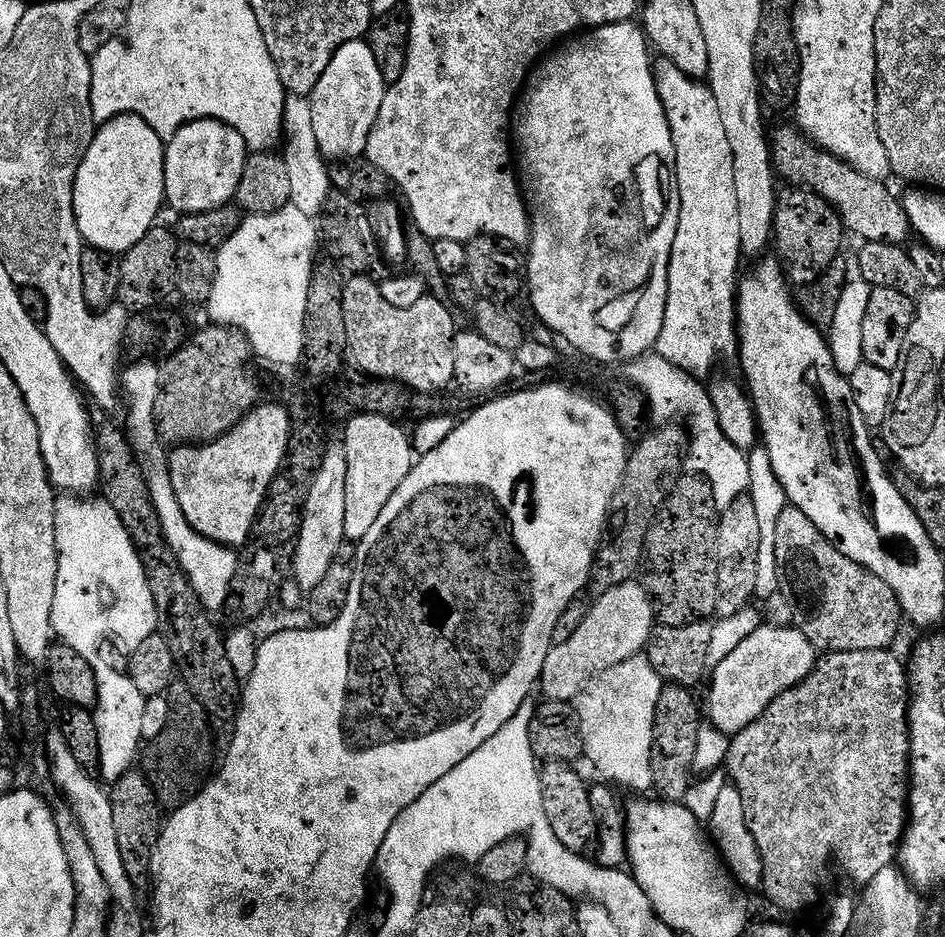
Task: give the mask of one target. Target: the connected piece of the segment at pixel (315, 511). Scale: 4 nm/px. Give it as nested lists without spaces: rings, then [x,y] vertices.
[[[329,443],[322,458],[322,466],[310,485],[310,498],[306,498],[302,530],[296,543],[296,559],[292,562],[295,583],[310,594],[326,578],[326,570],[341,555],[340,547],[346,544],[346,450],[343,443]]]

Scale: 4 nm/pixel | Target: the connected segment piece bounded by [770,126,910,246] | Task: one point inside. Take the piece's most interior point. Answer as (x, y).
(866, 206)

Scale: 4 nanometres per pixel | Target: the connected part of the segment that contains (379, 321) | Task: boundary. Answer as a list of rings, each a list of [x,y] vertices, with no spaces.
[[[351,277],[342,298],[351,363],[368,376],[396,380],[414,392],[443,393],[443,388],[454,381],[454,338],[458,331],[453,309],[445,304],[426,294],[414,306],[390,306],[376,282]]]

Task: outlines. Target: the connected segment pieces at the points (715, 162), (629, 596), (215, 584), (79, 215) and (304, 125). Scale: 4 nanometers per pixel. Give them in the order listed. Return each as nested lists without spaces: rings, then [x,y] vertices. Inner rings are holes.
[[[665,59],[655,65],[654,75],[656,89],[670,122],[670,134],[674,138],[676,189],[680,195],[678,234],[674,234],[674,250],[670,254],[668,267],[666,314],[662,318],[662,332],[658,334],[654,352],[692,376],[704,378],[719,356],[735,357],[738,352],[738,277],[741,275],[742,230],[738,226],[738,198],[734,191],[734,158],[730,154],[730,142],[722,127],[722,114],[718,114],[718,102],[714,102],[711,87],[682,74],[678,66]]]
[[[629,582],[619,584],[610,590],[606,590],[601,596],[591,601],[586,618],[578,630],[570,637],[570,642],[553,644],[550,654],[544,663],[544,669],[540,675],[539,691],[544,691],[543,699],[562,700],[565,702],[575,701],[582,689],[598,674],[610,670],[610,666],[618,666],[618,662],[626,662],[631,656],[639,656],[648,647],[648,640],[654,627],[654,613],[652,610],[652,599],[648,591],[644,589],[643,583]]]
[[[160,462],[157,468],[149,467],[147,473],[150,494],[154,498],[154,506],[158,510],[158,514],[165,525],[178,524],[173,532],[171,529],[167,533],[168,542],[172,545],[178,562],[184,565],[184,573],[188,576],[188,581],[192,583],[192,588],[200,599],[200,605],[205,610],[223,609],[228,603],[228,587],[234,578],[234,570],[238,563],[237,553],[233,549],[227,548],[225,544],[214,542],[188,527],[186,514],[182,514],[182,506],[178,506],[178,498],[174,498],[174,486],[170,482],[167,463]]]
[[[119,116],[99,125],[74,186],[74,214],[87,247],[126,253],[157,223],[156,215],[166,204],[165,147],[165,141],[137,116]]]
[[[289,95],[284,101],[282,155],[286,171],[290,173],[291,207],[302,210],[307,216],[319,217],[333,187],[329,161],[320,152],[318,137],[314,135],[314,110],[307,96]]]

